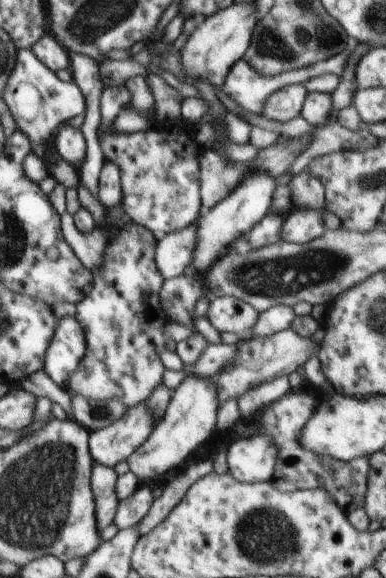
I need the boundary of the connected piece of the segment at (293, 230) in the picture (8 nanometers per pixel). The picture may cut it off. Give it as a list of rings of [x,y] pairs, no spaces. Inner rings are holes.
[[[305,208],[285,215],[281,239],[294,244],[304,244],[323,236],[325,232],[322,210]]]

